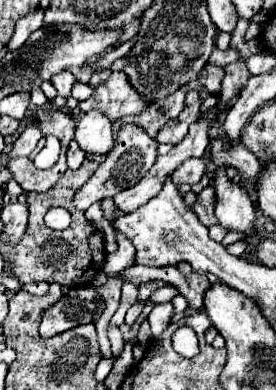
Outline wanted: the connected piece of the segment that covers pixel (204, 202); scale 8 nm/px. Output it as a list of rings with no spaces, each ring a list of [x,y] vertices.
[[[206,186],[206,188],[198,194],[196,204],[192,206],[192,210],[198,214],[200,222],[206,224],[206,226],[212,226],[212,224],[218,222],[216,216],[214,216],[214,202],[216,202],[216,198],[214,198],[214,188],[212,188],[212,186]]]

